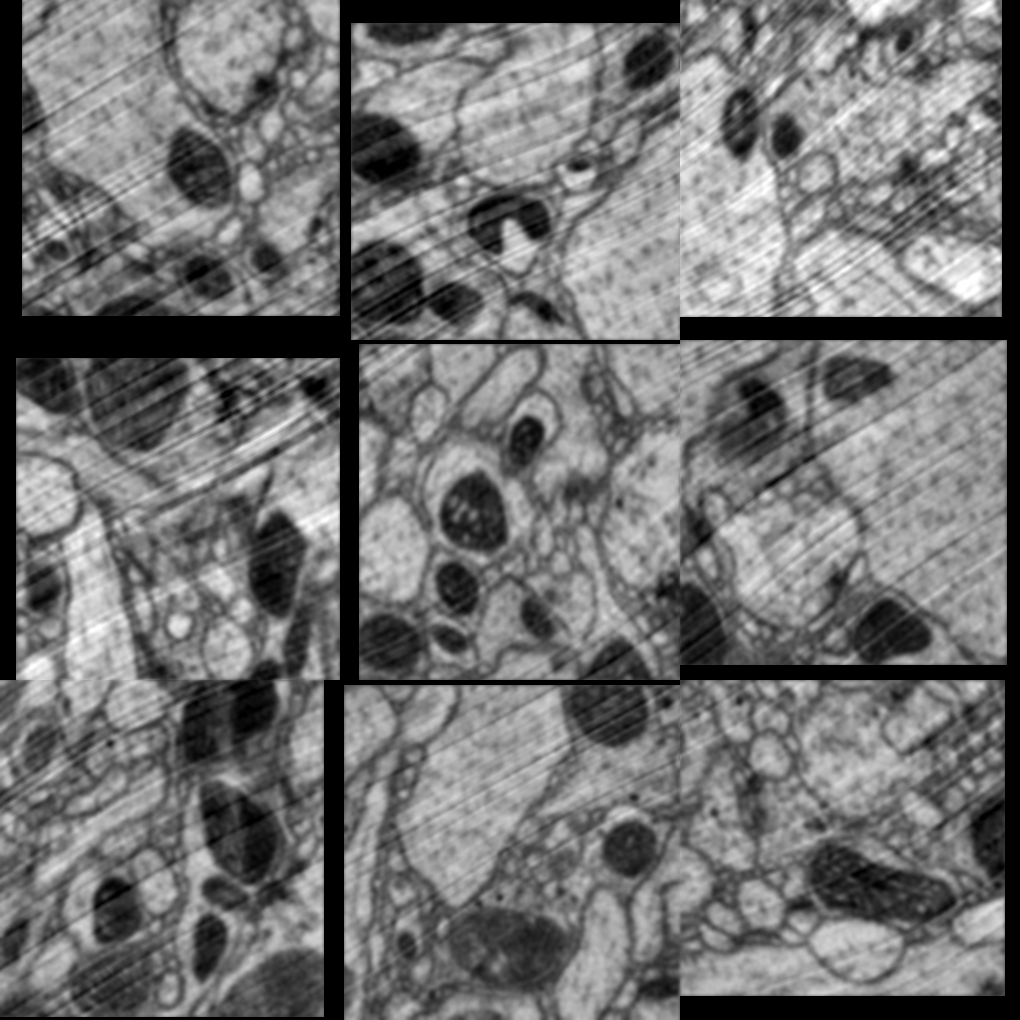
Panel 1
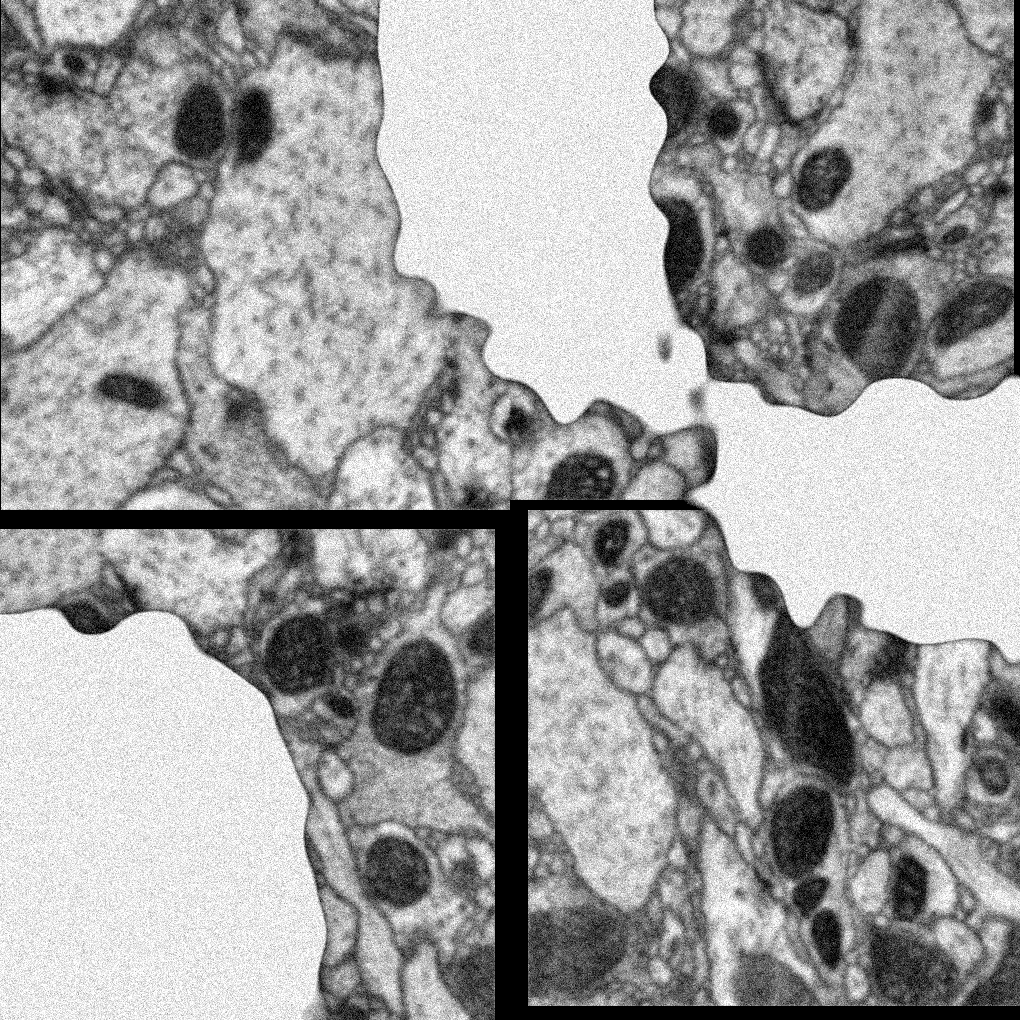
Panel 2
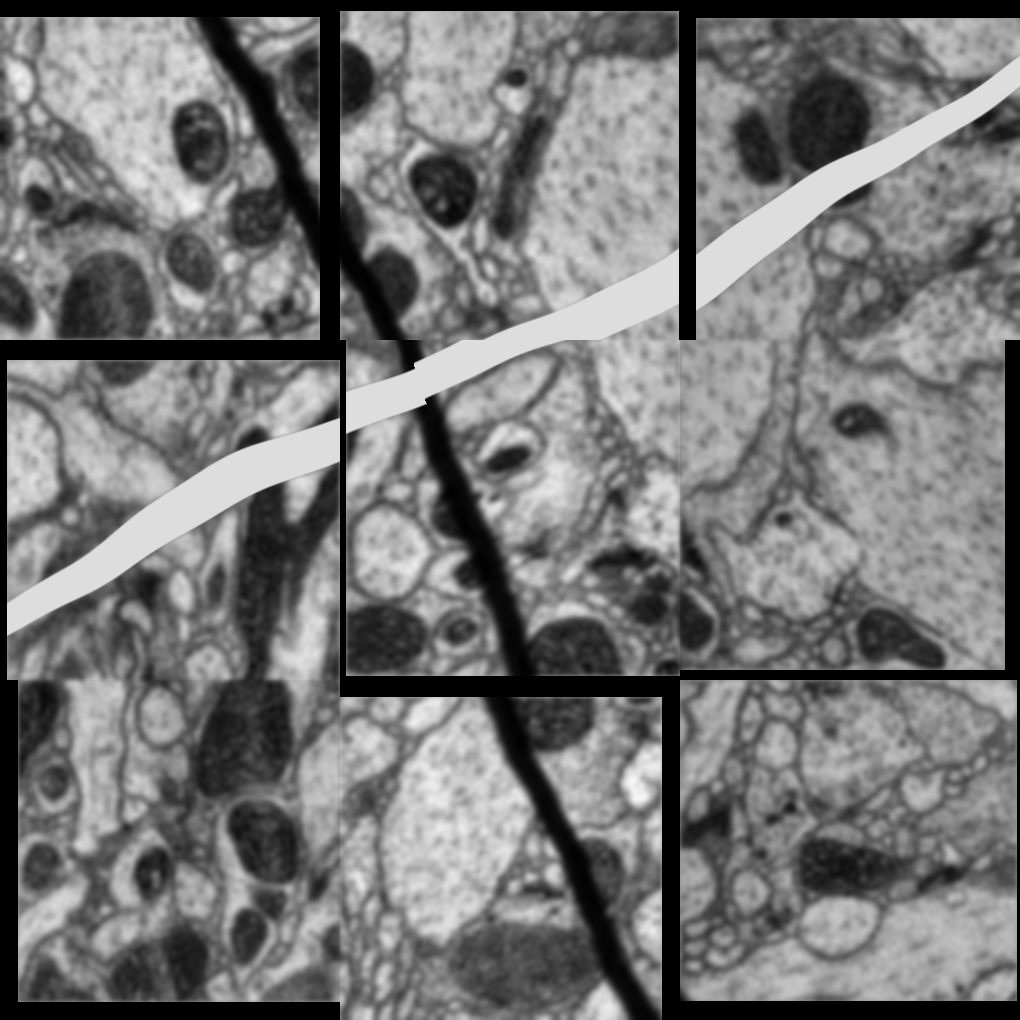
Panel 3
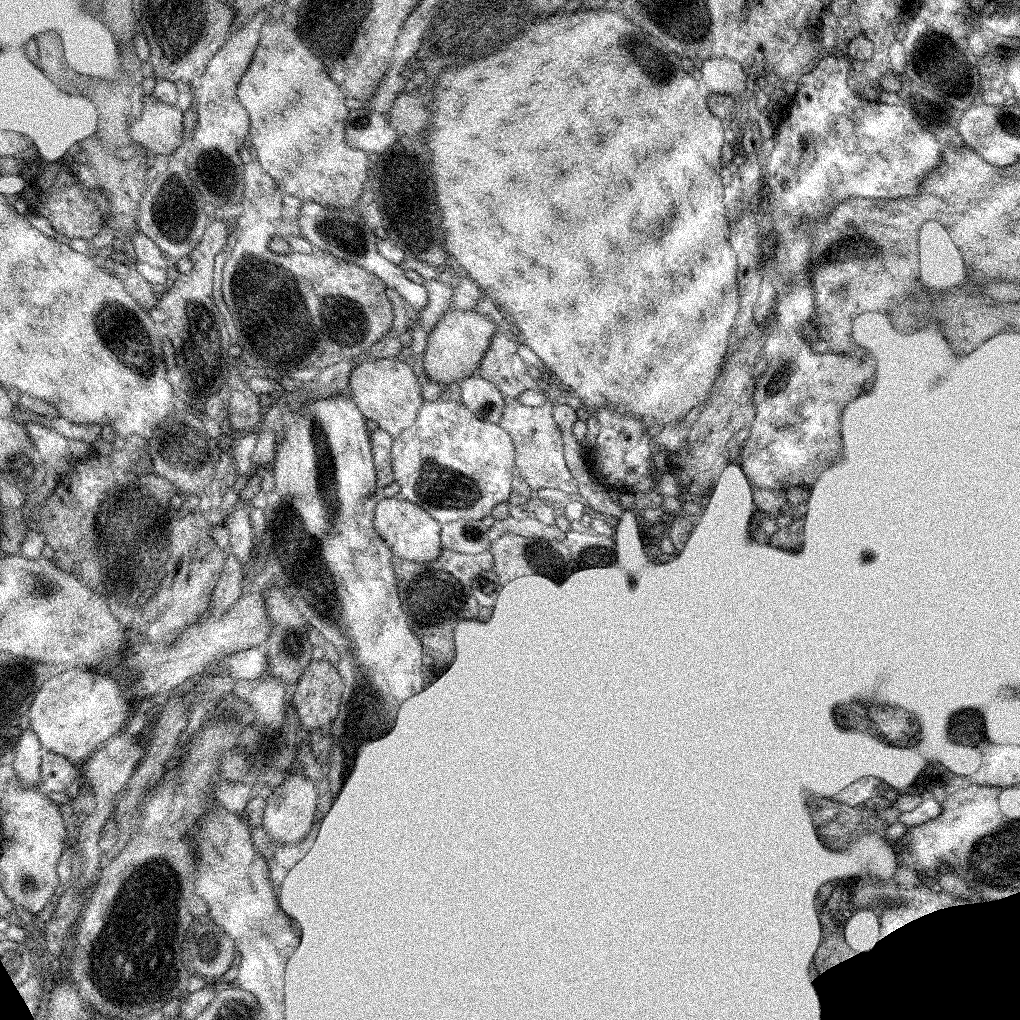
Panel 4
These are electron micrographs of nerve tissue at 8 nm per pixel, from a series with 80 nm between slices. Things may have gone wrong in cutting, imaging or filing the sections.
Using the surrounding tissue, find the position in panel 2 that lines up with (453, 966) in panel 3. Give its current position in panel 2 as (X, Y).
(621, 944)

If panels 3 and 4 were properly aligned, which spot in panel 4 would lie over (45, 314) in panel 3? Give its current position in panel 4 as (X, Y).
(85, 588)

